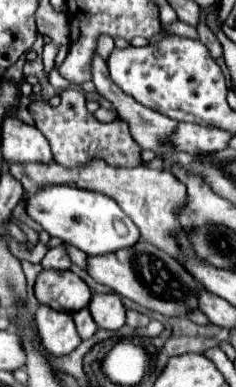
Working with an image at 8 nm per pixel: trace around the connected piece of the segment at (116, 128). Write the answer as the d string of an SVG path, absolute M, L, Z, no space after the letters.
M77 87L63 89L59 93L61 103L59 107L51 107L49 103L35 99L29 105L29 113L35 121L35 127L49 139L55 161L59 165L77 167L85 165L93 159L101 159L107 165L113 167L137 167L141 165L141 147L137 147L137 141L133 141L133 135L129 133L129 125L125 121L115 119L111 123L101 123L95 119L93 113L85 107L85 95Z

